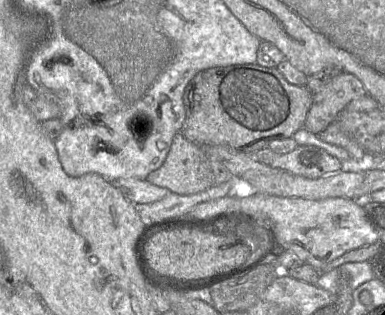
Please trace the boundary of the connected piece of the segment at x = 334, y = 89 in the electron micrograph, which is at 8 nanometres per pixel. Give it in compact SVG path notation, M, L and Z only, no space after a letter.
M341 72L331 79L326 87L313 95L313 104L308 112L304 127L313 134L319 134L332 124L339 114L353 101L367 95L362 82L352 74Z

